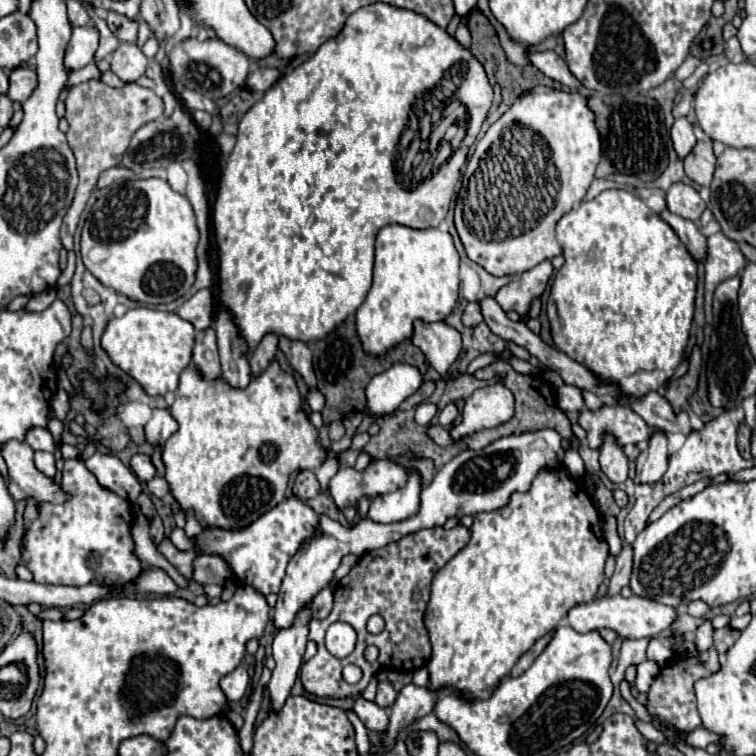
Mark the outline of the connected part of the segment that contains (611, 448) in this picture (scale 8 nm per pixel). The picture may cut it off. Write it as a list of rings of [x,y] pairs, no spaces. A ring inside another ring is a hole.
[[[610,433],[604,435],[604,443],[600,445],[600,467],[614,483],[628,479],[628,459]]]

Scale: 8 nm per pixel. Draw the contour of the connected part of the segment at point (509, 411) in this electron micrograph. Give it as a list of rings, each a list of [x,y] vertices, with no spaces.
[[[496,382],[482,387],[480,399],[470,399],[462,413],[462,423],[452,429],[452,437],[456,439],[508,423],[514,415],[514,395],[508,387],[504,387],[504,383]]]

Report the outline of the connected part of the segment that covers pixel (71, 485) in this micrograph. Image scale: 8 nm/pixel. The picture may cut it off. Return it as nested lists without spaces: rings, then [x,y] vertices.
[[[66,459],[62,481],[62,491],[70,495],[64,503],[38,503],[38,517],[28,525],[22,539],[22,561],[32,571],[36,583],[50,585],[86,585],[98,583],[112,589],[132,587],[132,583],[144,573],[144,563],[134,555],[134,539],[132,539],[132,519],[134,511],[126,499],[116,493],[104,489],[94,473],[88,471],[84,459]]]

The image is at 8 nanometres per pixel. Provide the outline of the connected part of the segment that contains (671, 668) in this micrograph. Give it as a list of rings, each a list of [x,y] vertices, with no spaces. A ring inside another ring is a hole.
[[[676,655],[672,657],[658,673],[658,677],[654,679],[654,683],[650,685],[648,691],[648,701],[646,701],[646,709],[652,715],[652,725],[664,733],[666,741],[674,745],[674,739],[680,737],[684,741],[684,735],[688,735],[690,731],[702,727],[700,723],[700,715],[696,709],[696,697],[694,697],[694,683],[696,679],[702,679],[704,675],[708,675],[706,663],[700,657],[684,657],[684,655]],[[668,725],[674,725],[674,731],[668,729]]]

